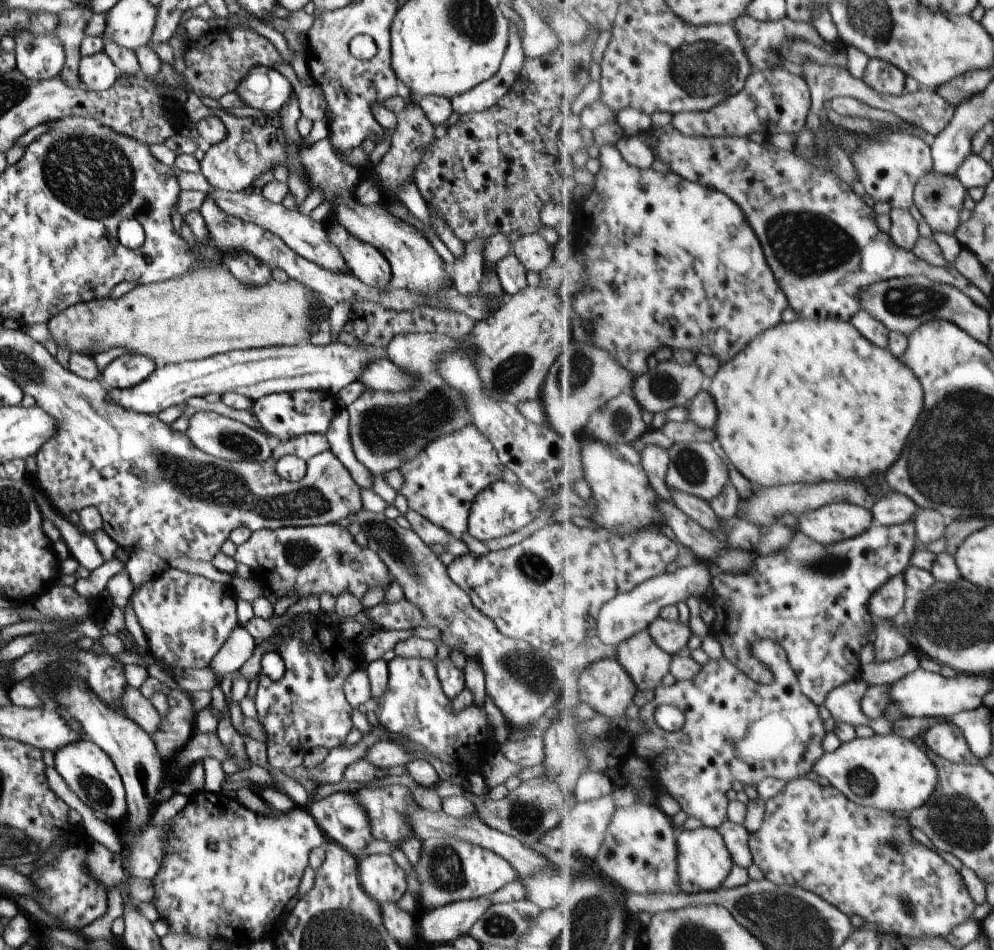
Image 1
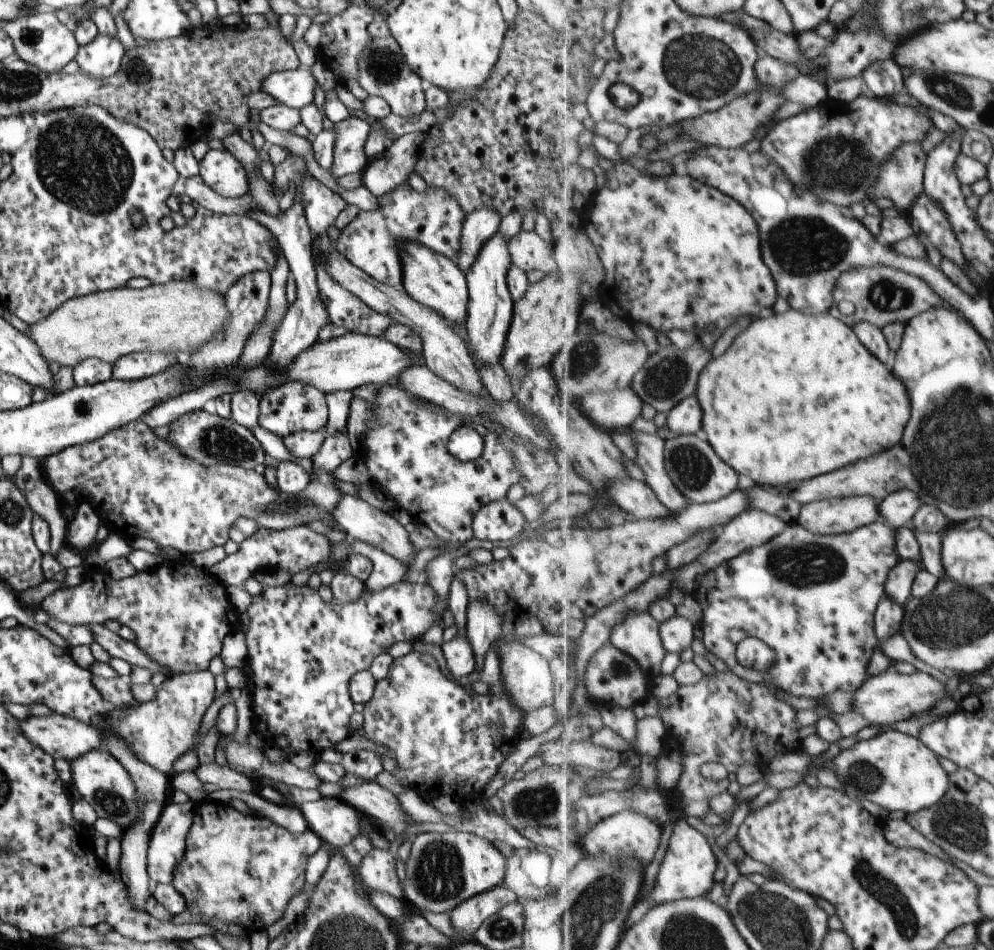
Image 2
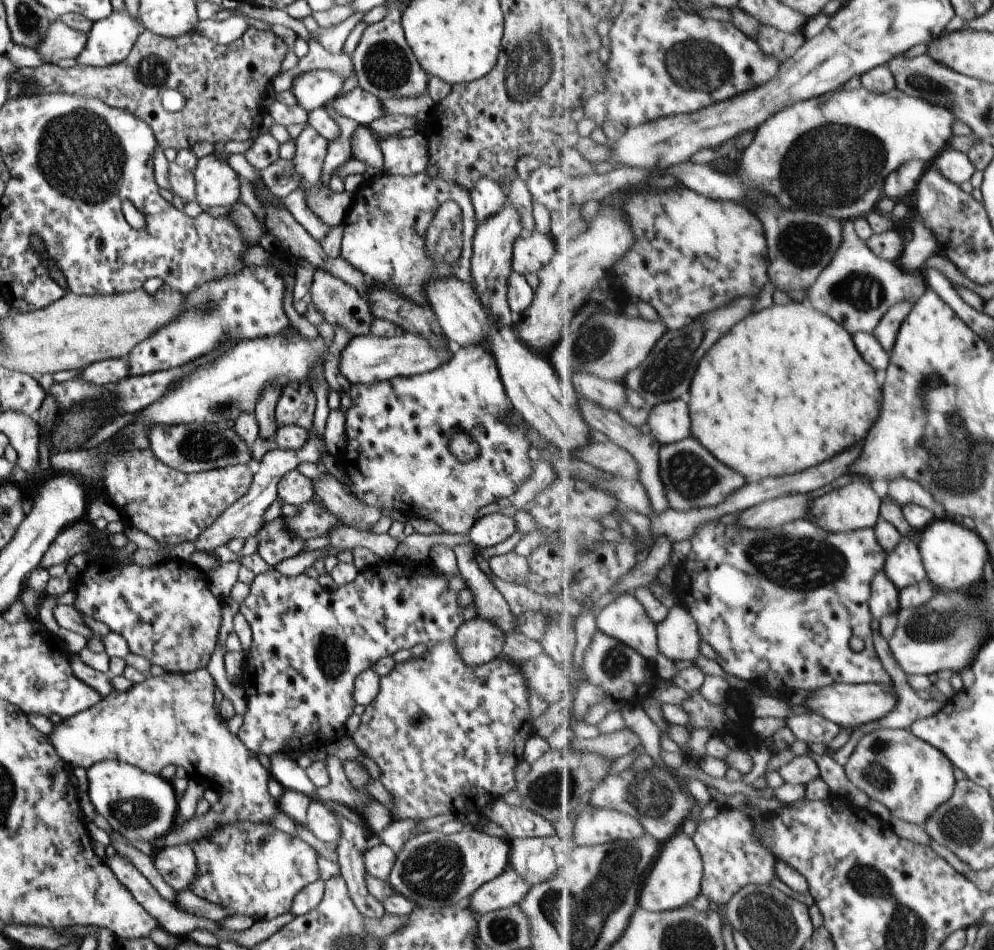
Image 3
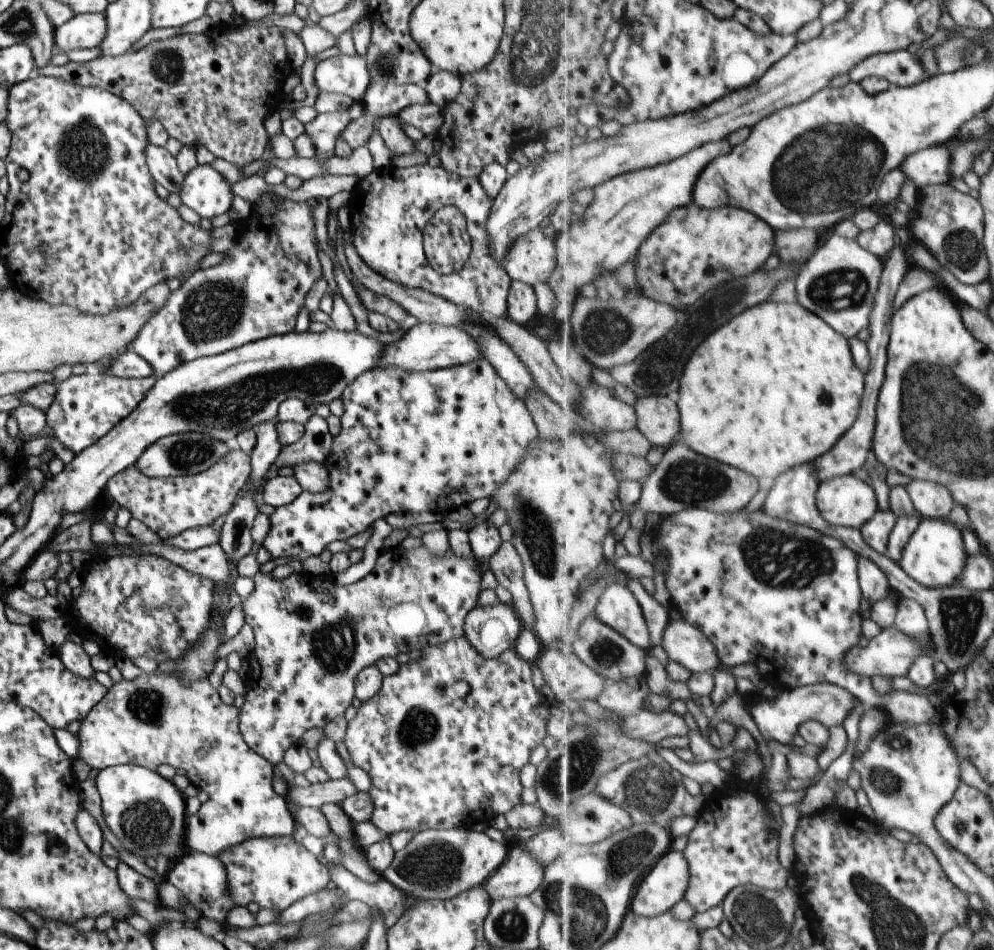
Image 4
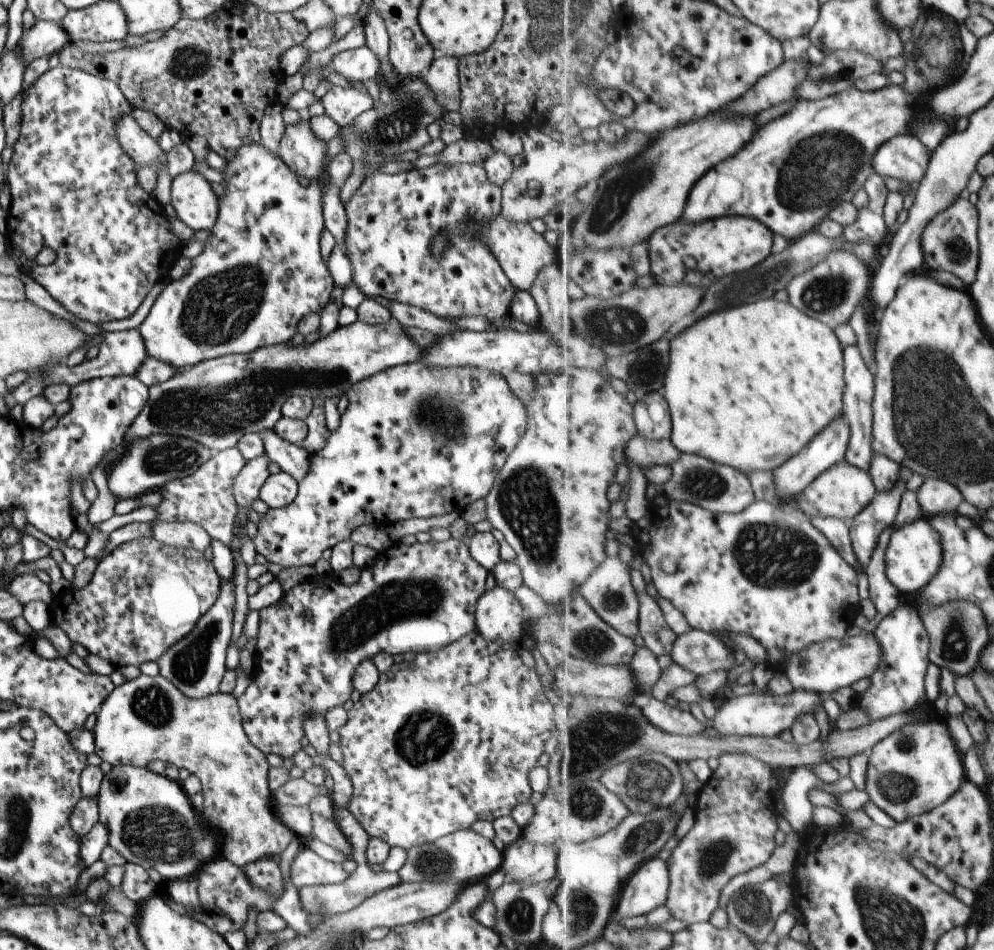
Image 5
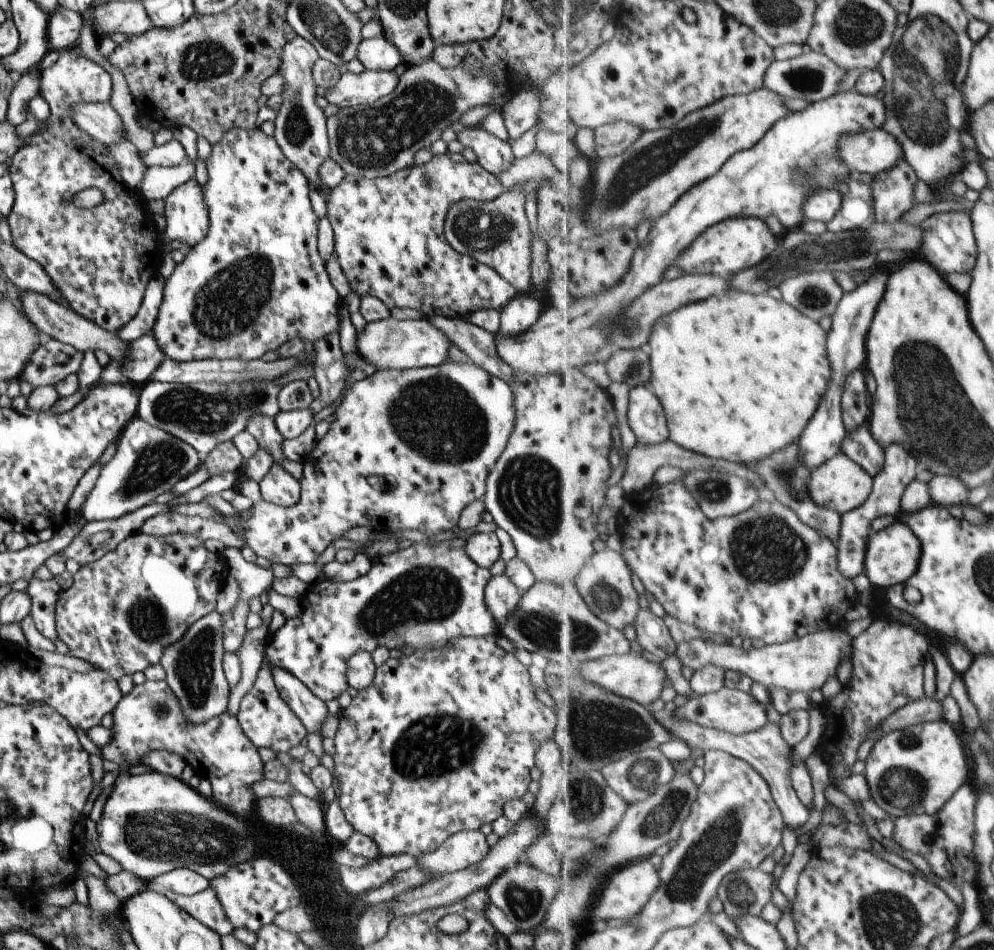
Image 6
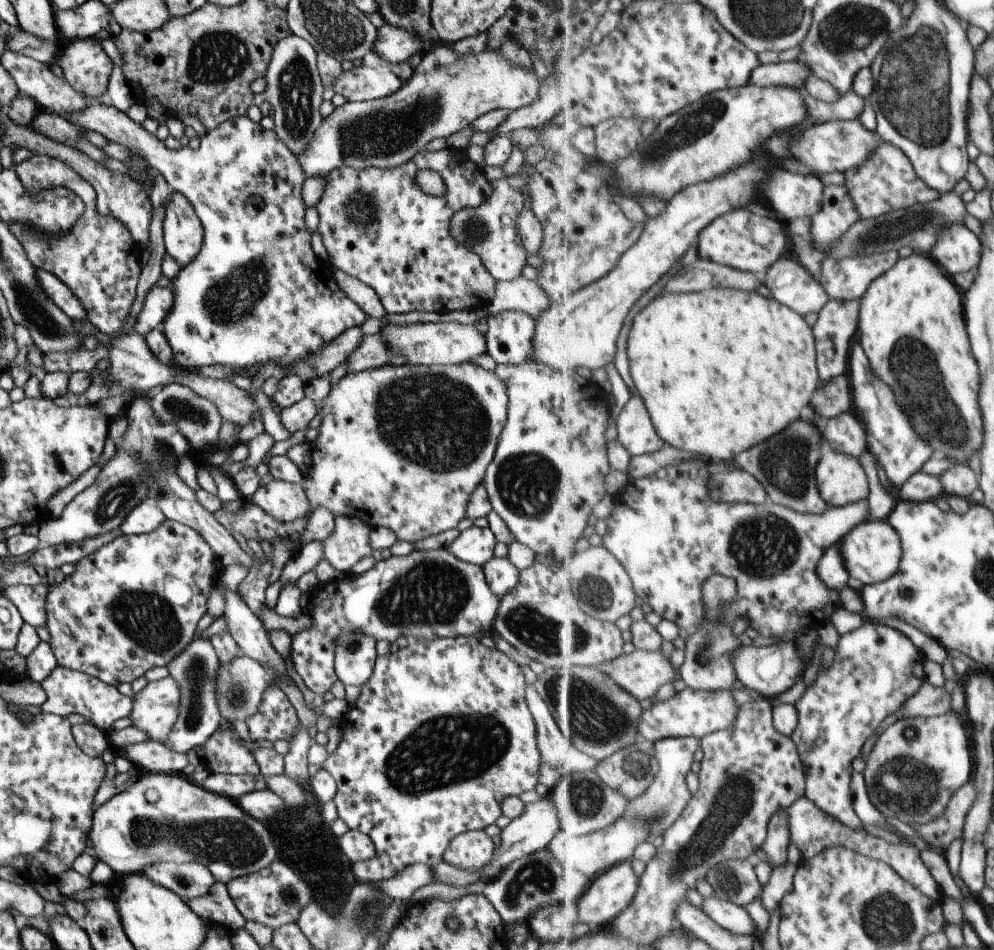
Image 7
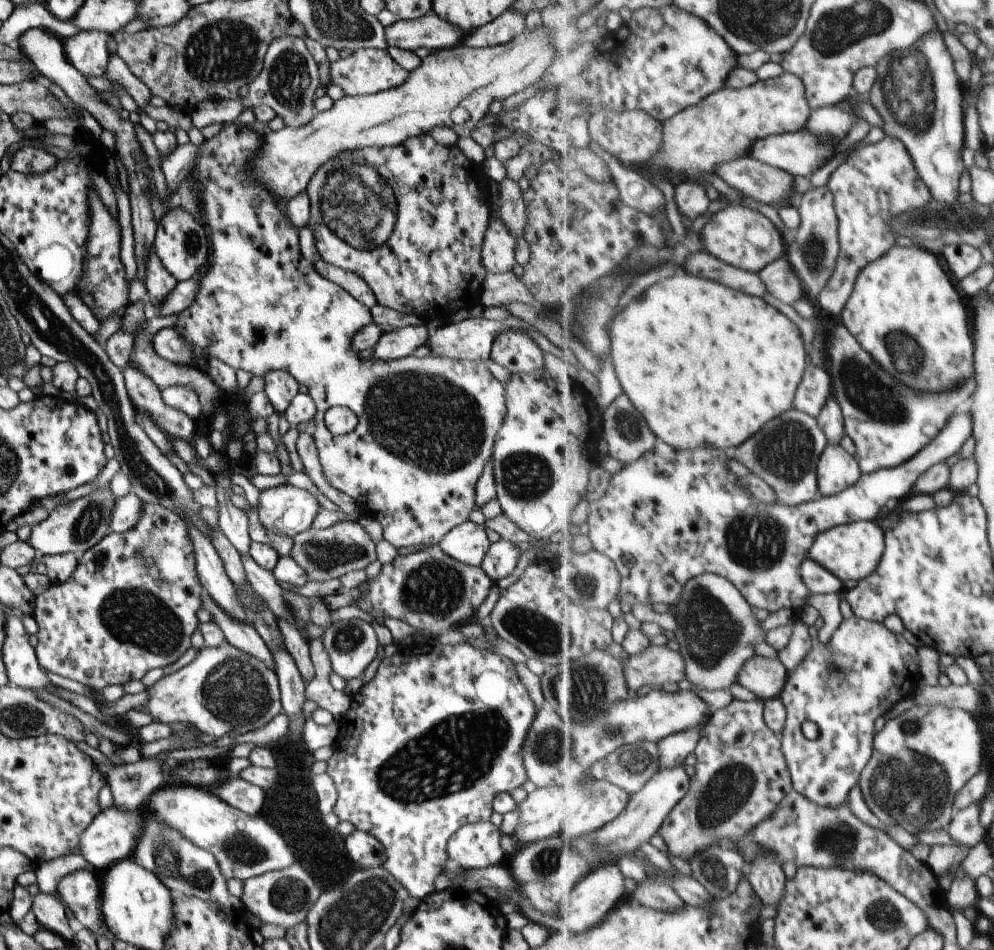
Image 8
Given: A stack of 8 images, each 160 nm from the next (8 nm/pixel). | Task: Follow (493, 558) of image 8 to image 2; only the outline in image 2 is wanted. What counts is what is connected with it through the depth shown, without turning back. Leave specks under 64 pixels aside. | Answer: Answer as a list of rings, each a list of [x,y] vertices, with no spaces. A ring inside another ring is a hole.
[[[455,637],[442,643],[440,647],[449,674],[455,679],[468,676],[474,666],[474,658],[468,640]]]

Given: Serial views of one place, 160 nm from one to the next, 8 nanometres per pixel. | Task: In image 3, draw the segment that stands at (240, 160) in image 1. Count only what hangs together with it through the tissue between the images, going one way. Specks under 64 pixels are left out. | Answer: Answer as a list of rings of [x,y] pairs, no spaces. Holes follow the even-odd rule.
[[[214,152],[197,159],[192,170],[197,204],[206,210],[235,205],[240,198],[240,178],[225,159]]]

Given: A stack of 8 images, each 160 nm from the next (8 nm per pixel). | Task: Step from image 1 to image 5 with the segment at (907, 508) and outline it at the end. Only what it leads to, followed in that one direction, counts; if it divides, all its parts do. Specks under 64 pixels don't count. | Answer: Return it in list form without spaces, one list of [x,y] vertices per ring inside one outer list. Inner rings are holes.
[[[940,477],[925,479],[917,490],[918,499],[924,509],[925,517],[957,514],[959,504],[963,502],[963,493],[953,482]]]

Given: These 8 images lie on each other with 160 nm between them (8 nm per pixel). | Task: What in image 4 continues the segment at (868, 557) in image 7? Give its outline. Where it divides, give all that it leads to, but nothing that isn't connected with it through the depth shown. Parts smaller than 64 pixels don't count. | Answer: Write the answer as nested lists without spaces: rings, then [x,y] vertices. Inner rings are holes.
[[[922,518],[899,563],[907,574],[931,588],[950,587],[964,573],[969,554],[961,529],[946,519]]]

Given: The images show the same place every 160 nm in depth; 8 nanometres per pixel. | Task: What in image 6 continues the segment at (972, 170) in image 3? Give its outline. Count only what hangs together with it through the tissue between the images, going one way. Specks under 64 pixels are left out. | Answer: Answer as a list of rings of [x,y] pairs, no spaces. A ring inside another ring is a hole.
[[[887,129],[851,133],[842,138],[839,148],[839,156],[851,170],[873,176],[885,173],[906,160],[904,146]]]

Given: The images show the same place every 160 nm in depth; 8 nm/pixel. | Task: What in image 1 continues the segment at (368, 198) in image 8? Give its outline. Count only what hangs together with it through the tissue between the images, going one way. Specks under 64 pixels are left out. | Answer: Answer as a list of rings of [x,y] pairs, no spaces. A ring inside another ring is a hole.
[[[333,223],[327,234],[349,273],[366,286],[384,288],[392,274],[389,263],[376,248],[357,240],[337,223]]]

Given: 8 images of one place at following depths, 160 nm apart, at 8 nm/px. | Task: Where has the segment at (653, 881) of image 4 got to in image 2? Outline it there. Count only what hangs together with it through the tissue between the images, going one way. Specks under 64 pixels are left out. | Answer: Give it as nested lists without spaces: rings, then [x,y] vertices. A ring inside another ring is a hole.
[[[677,814],[678,819],[673,827],[667,852],[659,866],[659,872],[651,890],[632,908],[626,922],[626,932],[629,932],[654,906],[673,902],[679,899],[703,897],[715,884],[715,870],[717,870],[717,856],[713,846],[709,844],[707,836],[697,832],[691,824],[687,824],[686,816]]]

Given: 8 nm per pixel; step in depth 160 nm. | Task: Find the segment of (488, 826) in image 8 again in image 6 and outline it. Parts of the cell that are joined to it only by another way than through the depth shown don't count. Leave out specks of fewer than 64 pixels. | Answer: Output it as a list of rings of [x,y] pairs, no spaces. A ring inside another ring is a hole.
[[[479,829],[453,833],[433,852],[416,859],[415,866],[433,876],[449,874],[479,862],[490,849]]]

